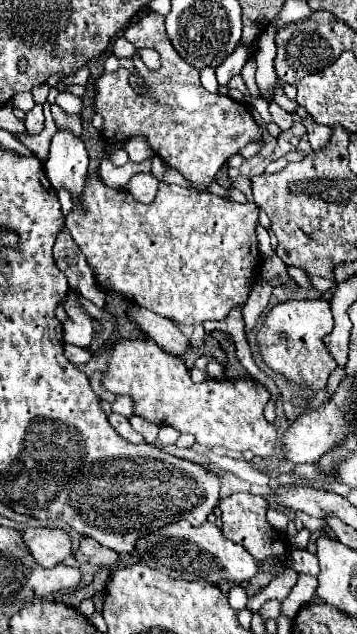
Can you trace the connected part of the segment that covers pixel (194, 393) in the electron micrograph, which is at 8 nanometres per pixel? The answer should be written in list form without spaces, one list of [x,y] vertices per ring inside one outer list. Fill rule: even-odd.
[[[120,339],[114,343],[114,349],[108,359],[108,369],[102,377],[102,387],[114,395],[128,395],[134,403],[134,413],[150,423],[162,427],[170,425],[178,433],[190,433],[198,445],[204,447],[226,447],[232,451],[252,451],[256,457],[268,459],[274,455],[278,445],[276,427],[270,425],[264,417],[264,405],[270,399],[270,393],[264,385],[254,381],[252,377],[242,379],[222,379],[222,381],[202,381],[192,383],[190,373],[184,361],[172,353],[162,351],[152,339]]]

